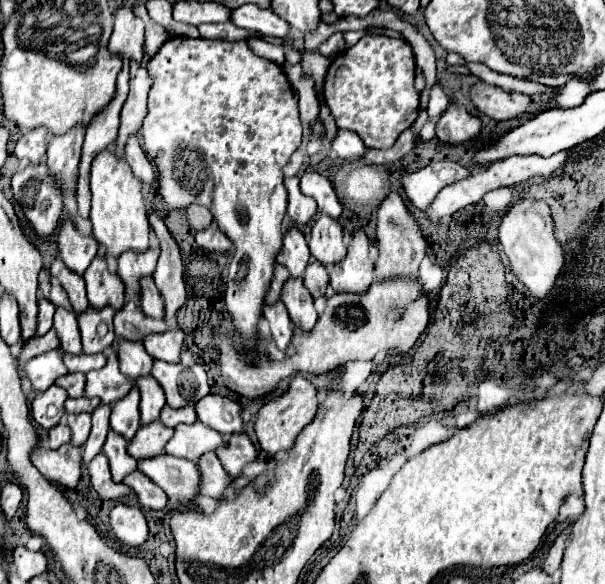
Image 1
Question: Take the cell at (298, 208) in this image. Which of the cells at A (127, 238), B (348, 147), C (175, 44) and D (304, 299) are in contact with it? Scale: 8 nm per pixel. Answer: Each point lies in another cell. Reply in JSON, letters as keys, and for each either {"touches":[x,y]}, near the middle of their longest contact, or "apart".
{"A":"apart","B":"apart","C":{"touches":[287,197]},"D":"apart"}

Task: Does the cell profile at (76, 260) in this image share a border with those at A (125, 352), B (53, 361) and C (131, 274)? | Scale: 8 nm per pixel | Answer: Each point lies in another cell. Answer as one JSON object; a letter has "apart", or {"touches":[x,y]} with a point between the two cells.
{"A":"apart","B":"apart","C":"apart"}

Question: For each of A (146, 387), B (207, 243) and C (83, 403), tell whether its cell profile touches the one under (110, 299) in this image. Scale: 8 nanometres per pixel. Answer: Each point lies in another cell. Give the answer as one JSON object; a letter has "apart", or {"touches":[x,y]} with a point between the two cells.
{"A":"apart","B":"apart","C":"apart"}

